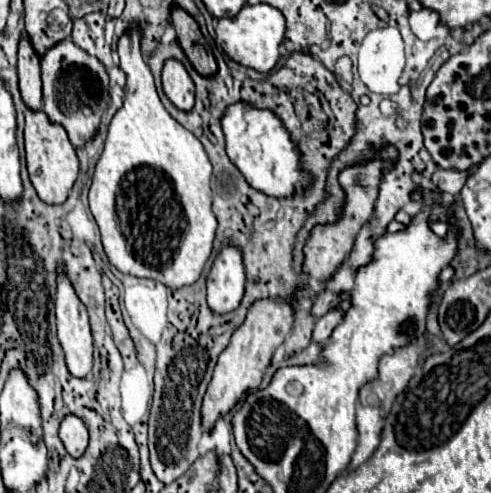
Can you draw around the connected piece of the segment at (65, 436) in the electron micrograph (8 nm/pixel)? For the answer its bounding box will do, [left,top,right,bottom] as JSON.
[60,414,88,456]

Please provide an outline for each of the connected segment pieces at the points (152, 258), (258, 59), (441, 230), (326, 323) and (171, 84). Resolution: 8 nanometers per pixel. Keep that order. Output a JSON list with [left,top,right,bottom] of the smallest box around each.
[[88,26,216,288],[216,4,284,72],[430,220,450,238],[314,308,344,342],[162,58,194,110]]

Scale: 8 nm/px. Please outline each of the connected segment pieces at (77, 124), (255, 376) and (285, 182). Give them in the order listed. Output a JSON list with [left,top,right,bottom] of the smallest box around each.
[[42,38,110,148],[202,300,292,426],[220,100,312,198]]

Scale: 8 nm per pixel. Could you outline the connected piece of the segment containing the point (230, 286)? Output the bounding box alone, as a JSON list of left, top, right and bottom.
[206,244,246,314]

